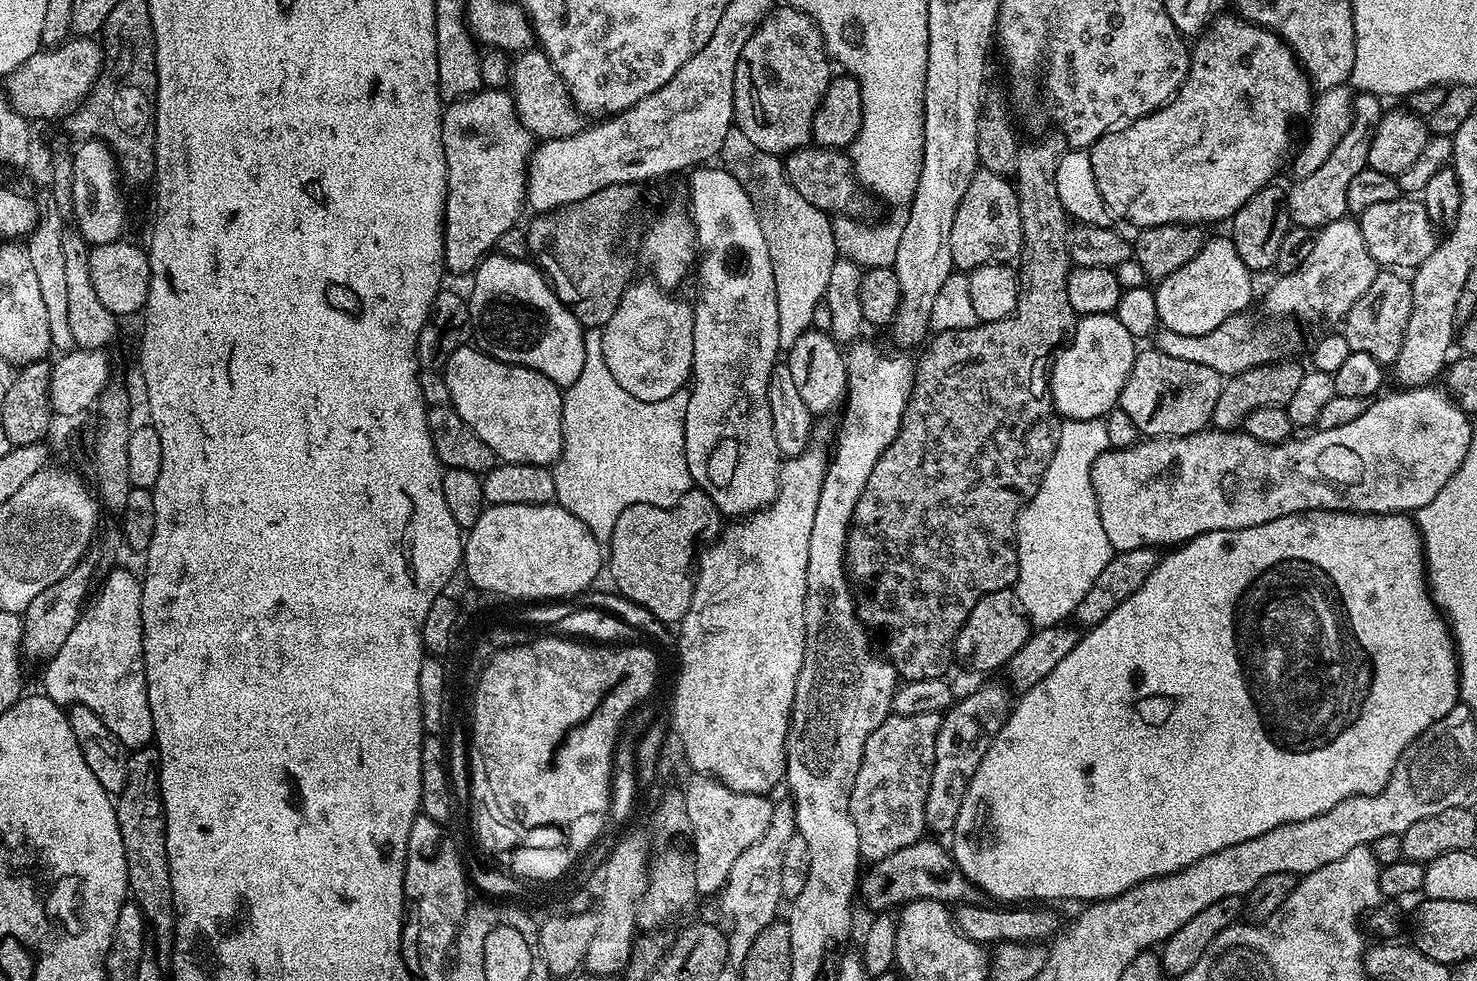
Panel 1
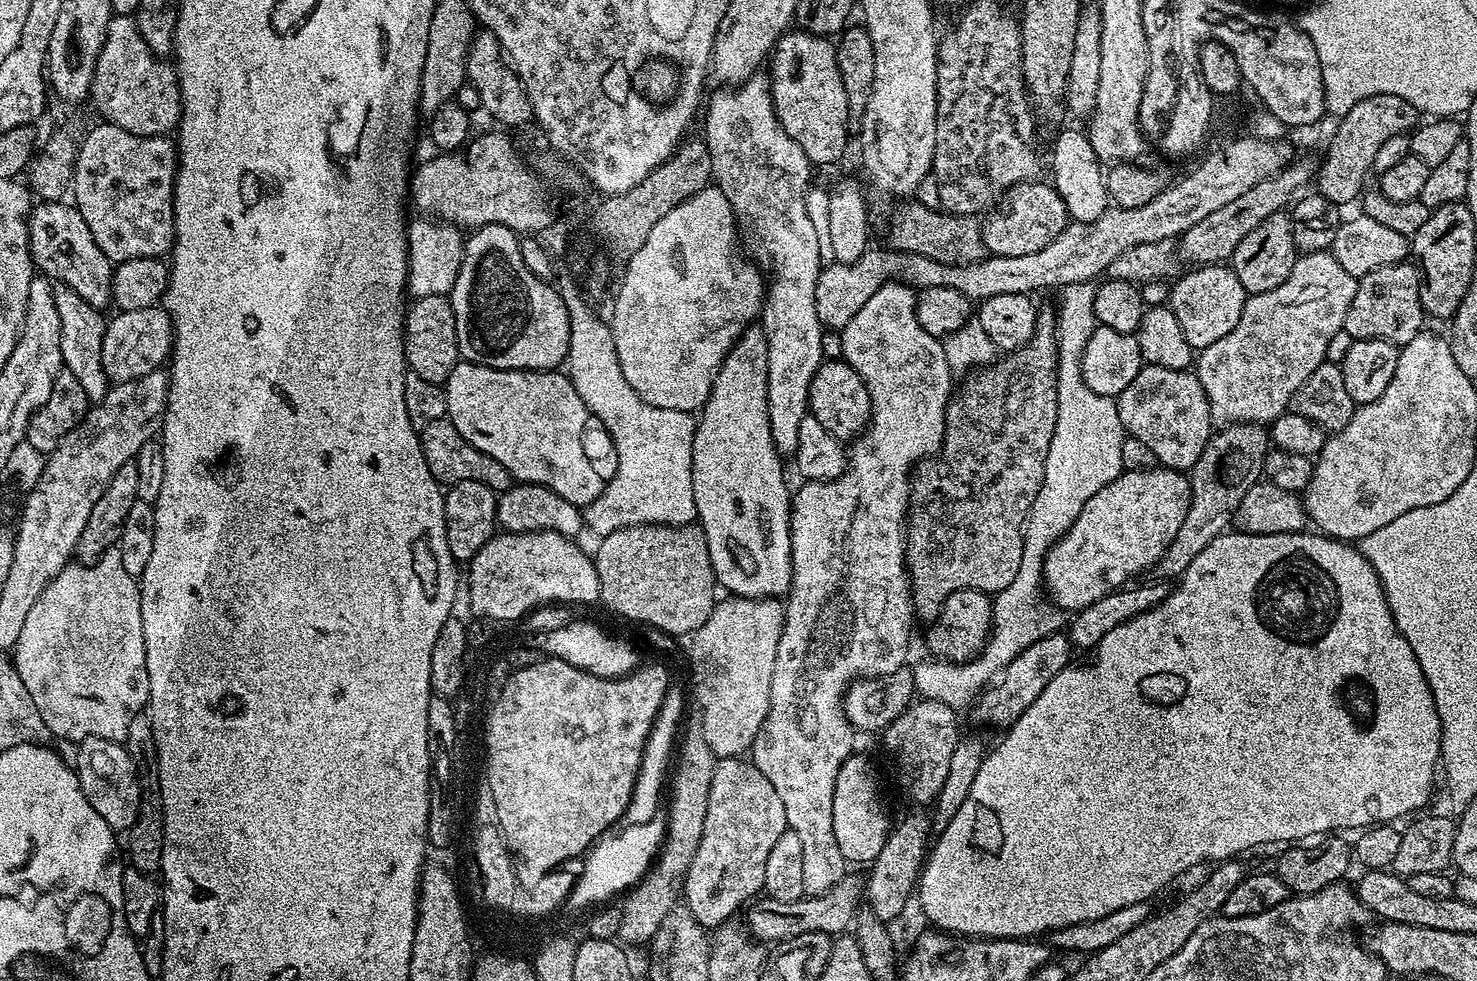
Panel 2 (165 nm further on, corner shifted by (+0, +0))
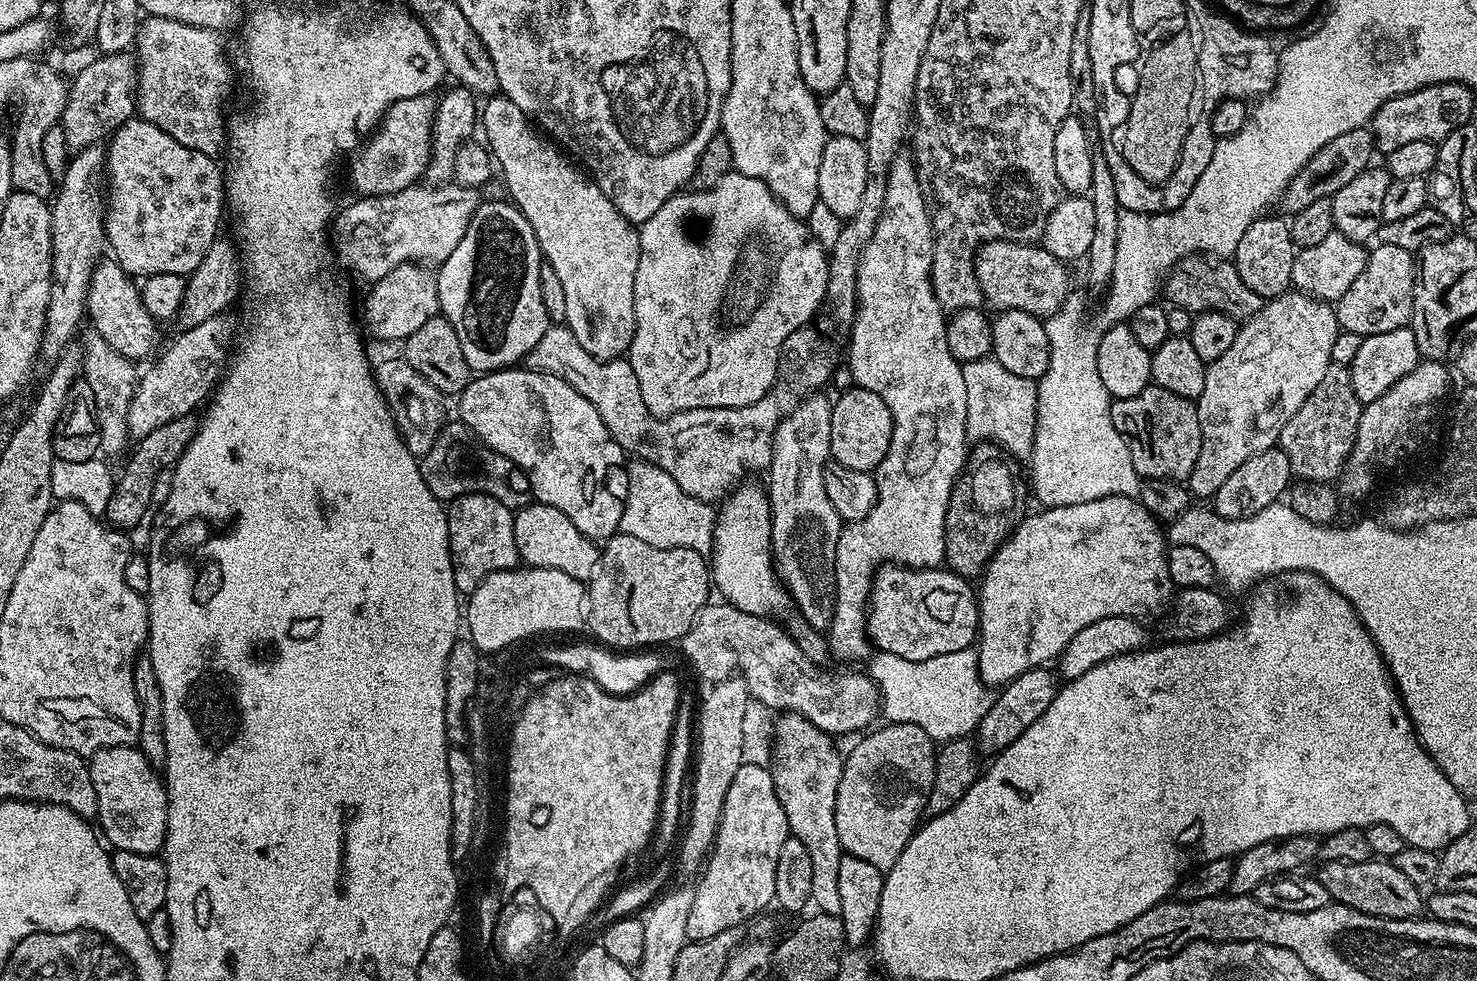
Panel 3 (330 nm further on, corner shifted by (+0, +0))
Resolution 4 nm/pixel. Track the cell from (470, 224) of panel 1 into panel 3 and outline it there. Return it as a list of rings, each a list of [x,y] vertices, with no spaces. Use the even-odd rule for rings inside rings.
[[[423,263],[400,264],[386,278],[375,281],[371,288],[372,293],[364,300],[363,327],[366,332],[368,327],[367,335],[376,340],[406,341],[440,312],[436,277]]]

